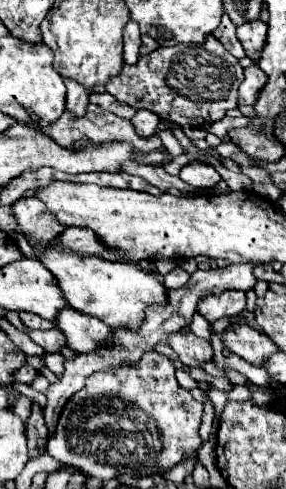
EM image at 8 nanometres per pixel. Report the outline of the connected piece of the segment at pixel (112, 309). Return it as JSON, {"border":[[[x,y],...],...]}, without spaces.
{"border":[[[46,249],[44,253],[34,251],[34,255],[54,273],[70,307],[94,315],[110,327],[126,327],[130,331],[138,331],[144,323],[146,307],[168,305],[168,293],[164,285],[160,285],[152,273],[134,267],[134,263],[126,261],[112,263],[96,255],[84,257],[78,253],[62,253],[54,249]]]}

